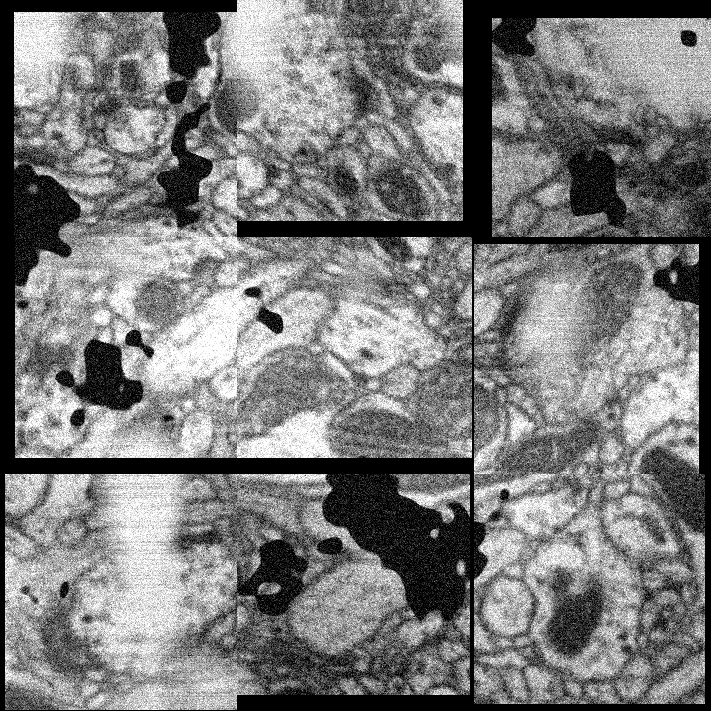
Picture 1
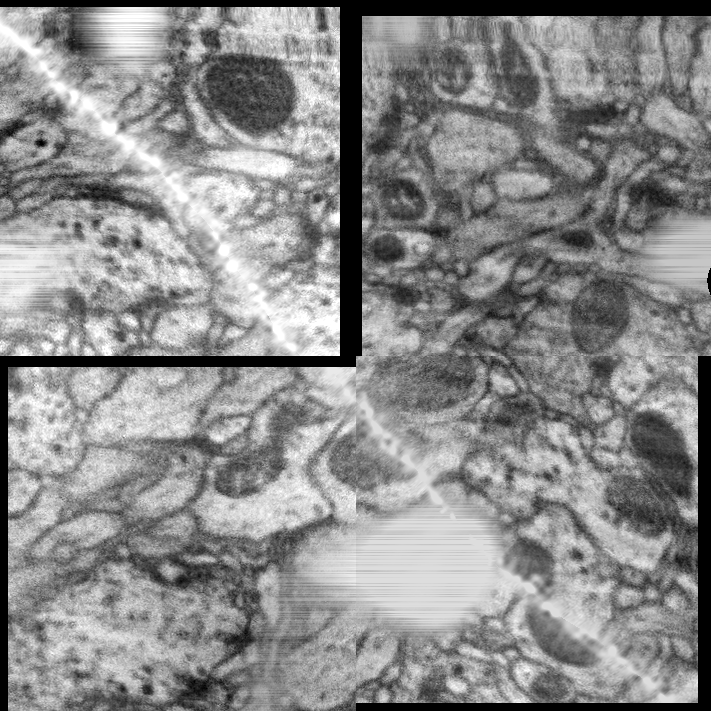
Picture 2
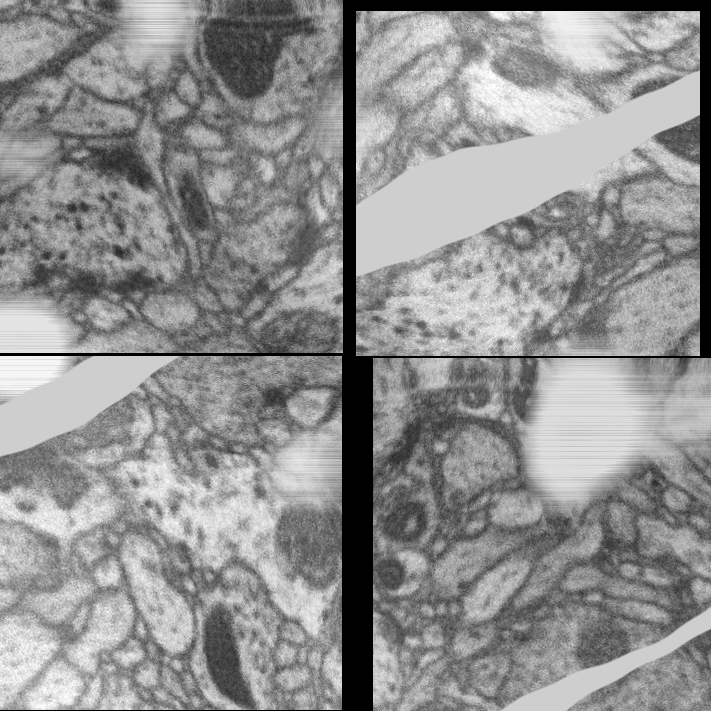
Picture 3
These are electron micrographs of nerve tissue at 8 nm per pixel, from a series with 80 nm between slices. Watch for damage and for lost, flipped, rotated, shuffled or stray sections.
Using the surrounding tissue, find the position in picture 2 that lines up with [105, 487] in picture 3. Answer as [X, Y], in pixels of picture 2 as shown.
[428, 447]

